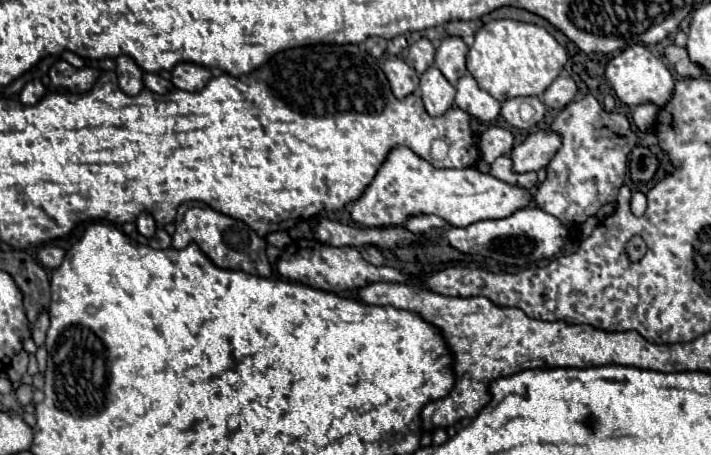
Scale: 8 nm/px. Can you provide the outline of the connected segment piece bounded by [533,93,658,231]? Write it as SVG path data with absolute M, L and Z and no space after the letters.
M591 93L581 101L571 101L547 129L557 133L563 145L555 155L555 169L547 165L547 177L537 185L533 201L539 209L557 217L569 231L579 231L589 217L597 217L603 205L617 199L619 187L627 175L627 157L635 145L658 144L653 133L644 139L637 137L625 115L605 111Z

